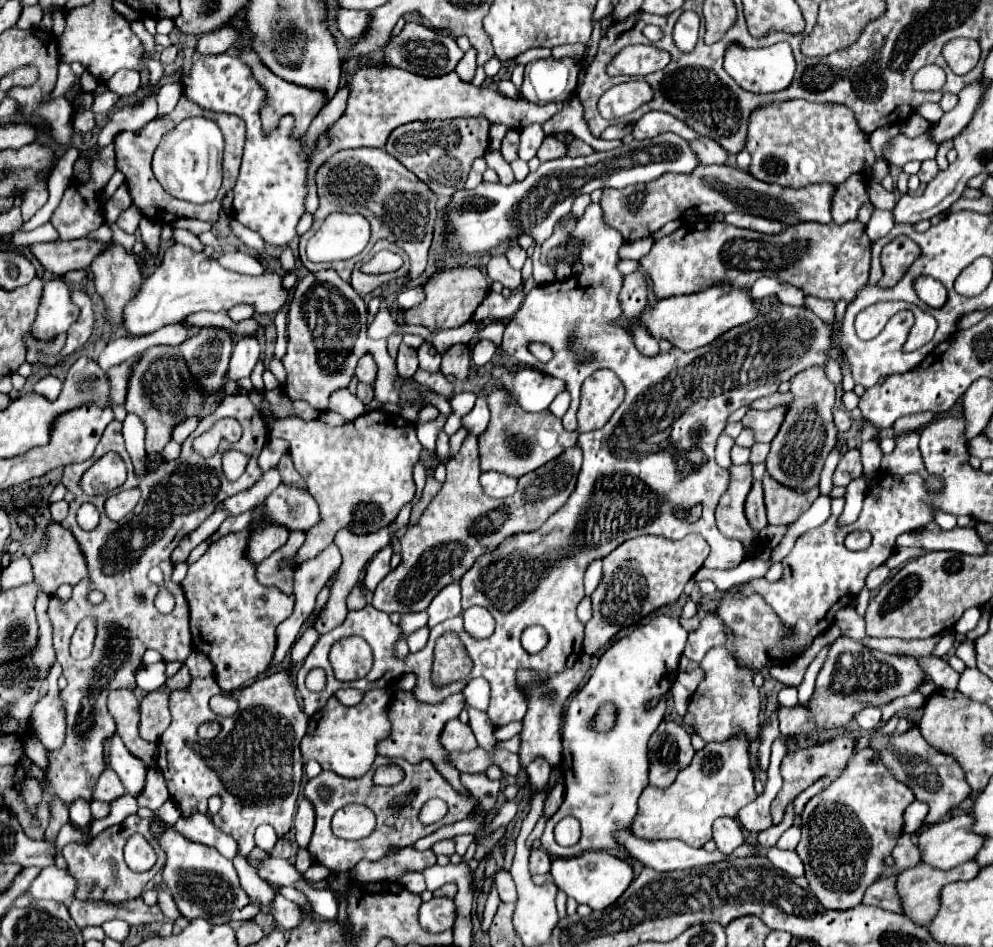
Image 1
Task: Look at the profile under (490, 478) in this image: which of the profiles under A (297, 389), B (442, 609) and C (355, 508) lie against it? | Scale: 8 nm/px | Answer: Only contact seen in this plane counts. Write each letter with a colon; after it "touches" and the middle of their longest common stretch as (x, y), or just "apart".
A: apart
B: apart
C: apart

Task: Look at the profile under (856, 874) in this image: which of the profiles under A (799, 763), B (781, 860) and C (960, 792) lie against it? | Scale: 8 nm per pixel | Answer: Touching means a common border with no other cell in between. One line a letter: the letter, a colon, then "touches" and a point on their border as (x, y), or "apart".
A: touches (847, 765)
B: touches (801, 861)
C: touches (891, 772)

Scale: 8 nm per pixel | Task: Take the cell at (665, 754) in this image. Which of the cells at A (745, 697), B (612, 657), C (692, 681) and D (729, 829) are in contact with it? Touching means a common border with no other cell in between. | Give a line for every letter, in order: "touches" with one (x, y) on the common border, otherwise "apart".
A: touches (685, 725)
B: touches (648, 765)
C: apart
D: apart

